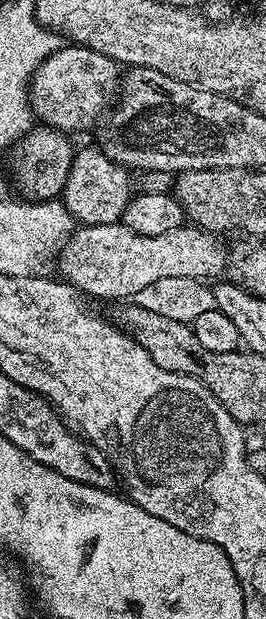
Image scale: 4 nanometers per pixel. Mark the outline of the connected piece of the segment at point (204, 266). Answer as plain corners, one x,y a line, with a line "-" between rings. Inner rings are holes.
122,222
90,227
81,225
60,248
60,274
86,296
129,301
139,289
161,277
211,280
209,278
219,274
225,265
225,251
217,239
220,238
216,234
203,231
196,225
182,225
159,237
143,237
127,229

